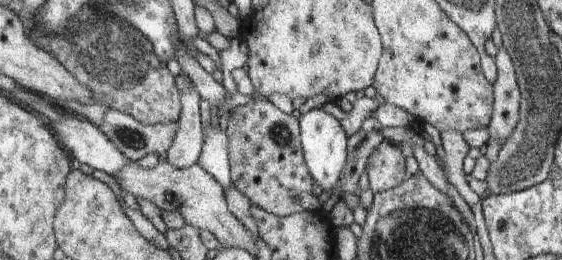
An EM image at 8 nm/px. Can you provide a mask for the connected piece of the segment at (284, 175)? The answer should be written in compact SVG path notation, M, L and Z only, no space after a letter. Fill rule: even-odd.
M266 96L233 108L229 114L227 137L233 185L261 209L287 217L296 213L320 210L312 194L312 177L306 172L303 146L300 146L298 118L278 109Z

